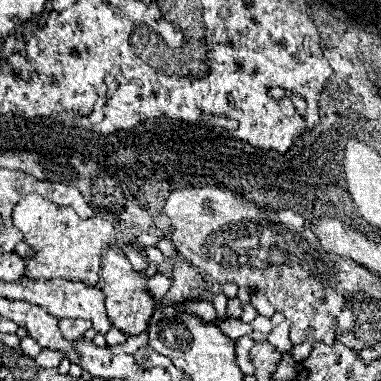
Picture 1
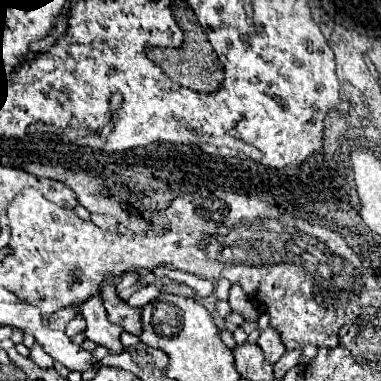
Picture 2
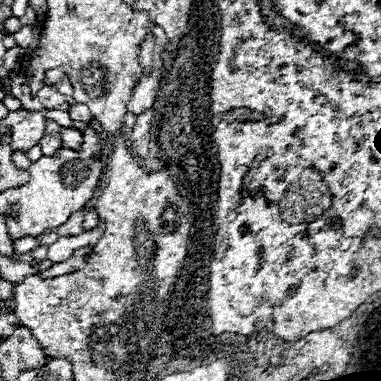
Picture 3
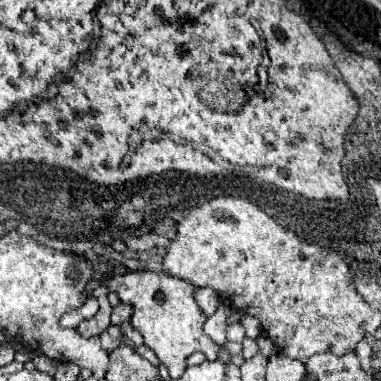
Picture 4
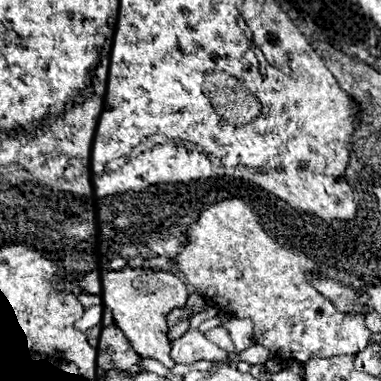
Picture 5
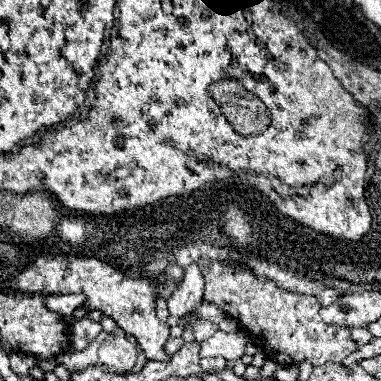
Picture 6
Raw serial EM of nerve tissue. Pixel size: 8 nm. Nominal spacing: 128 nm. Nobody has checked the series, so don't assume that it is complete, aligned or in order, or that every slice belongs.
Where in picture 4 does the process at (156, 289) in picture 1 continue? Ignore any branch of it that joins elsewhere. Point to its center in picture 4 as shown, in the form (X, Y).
(123, 313)

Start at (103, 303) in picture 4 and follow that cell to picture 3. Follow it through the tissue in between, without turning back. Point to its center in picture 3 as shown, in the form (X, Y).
(50, 99)

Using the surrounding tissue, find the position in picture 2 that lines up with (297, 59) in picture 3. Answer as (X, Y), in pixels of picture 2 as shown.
(68, 74)

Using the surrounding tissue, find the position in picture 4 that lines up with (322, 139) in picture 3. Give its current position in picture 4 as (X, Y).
(150, 55)

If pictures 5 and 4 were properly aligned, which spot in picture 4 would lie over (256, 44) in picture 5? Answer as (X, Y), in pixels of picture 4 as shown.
(262, 44)

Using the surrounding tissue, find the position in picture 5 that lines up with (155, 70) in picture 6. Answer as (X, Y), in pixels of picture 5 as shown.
(148, 69)

